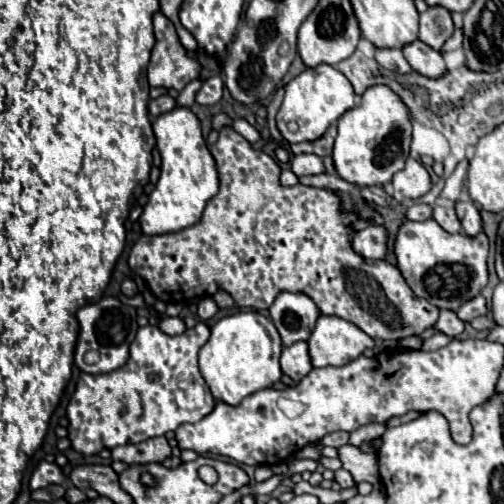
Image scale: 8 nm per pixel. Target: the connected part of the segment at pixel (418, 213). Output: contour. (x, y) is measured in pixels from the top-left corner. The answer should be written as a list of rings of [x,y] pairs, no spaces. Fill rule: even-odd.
[[[415,202],[407,210],[409,220],[427,220],[427,218],[431,218],[431,214],[433,214],[433,208],[429,204],[423,204],[423,202]]]

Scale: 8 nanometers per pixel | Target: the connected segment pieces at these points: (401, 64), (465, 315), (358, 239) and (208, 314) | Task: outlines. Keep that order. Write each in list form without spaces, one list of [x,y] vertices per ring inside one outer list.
[[[375,48],[375,60],[387,70],[411,72],[411,66],[407,64],[407,60],[399,48]]]
[[[479,294],[479,296],[475,296],[473,300],[469,300],[469,302],[465,302],[459,310],[457,310],[457,316],[463,320],[463,322],[471,322],[471,320],[475,320],[477,316],[485,316],[489,310],[487,310],[487,302],[485,302],[485,298]]]
[[[367,226],[365,230],[357,232],[353,236],[353,250],[361,254],[363,258],[375,260],[375,258],[385,258],[387,256],[387,230],[385,226]]]
[[[205,296],[205,298],[201,298],[201,302],[199,302],[199,308],[197,308],[197,314],[199,314],[199,318],[201,320],[209,320],[209,318],[213,318],[215,314],[217,314],[217,304],[215,304],[215,300],[211,298],[211,296]]]

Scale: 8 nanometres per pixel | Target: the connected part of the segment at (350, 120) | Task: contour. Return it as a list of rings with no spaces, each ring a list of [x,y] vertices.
[[[375,84],[367,88],[359,96],[359,104],[351,110],[347,110],[339,120],[337,120],[337,138],[335,138],[335,148],[333,148],[333,162],[337,168],[337,174],[357,186],[383,186],[391,182],[393,174],[399,172],[409,156],[411,148],[411,114],[409,108],[403,104],[403,100],[385,84]]]

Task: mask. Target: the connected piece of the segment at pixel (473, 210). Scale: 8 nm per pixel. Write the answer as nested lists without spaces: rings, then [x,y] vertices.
[[[455,202],[455,210],[457,210],[457,216],[463,224],[465,234],[475,236],[481,232],[481,216],[479,216],[479,210],[473,202]]]

